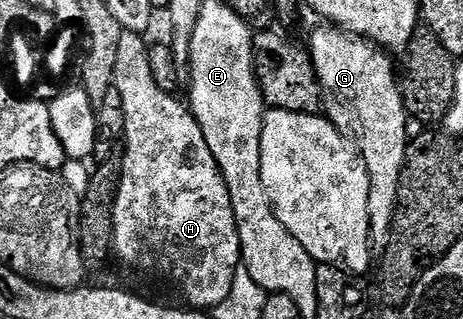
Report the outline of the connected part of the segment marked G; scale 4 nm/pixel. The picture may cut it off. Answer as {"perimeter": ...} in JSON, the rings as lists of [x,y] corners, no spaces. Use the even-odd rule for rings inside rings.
{"perimeter":[[[329,24],[313,32],[308,49],[320,83],[323,115],[355,144],[366,162],[370,174],[370,226],[378,234],[383,222],[385,225],[396,214],[400,175],[410,139],[410,117],[404,108],[398,75],[392,70],[391,55],[365,37]]]}

